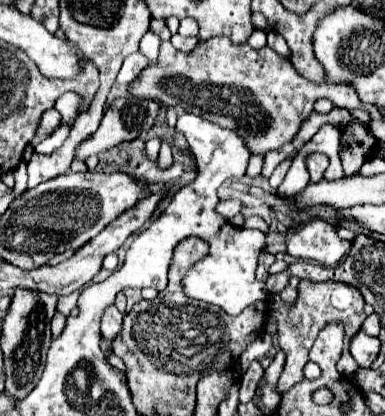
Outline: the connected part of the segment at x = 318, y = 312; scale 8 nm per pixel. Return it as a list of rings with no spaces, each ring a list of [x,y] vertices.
[[[303,279],[299,283],[297,291],[299,291],[299,297],[297,297],[297,303],[293,307],[283,305],[279,295],[271,295],[271,315],[279,323],[279,345],[287,355],[285,369],[283,369],[279,381],[277,381],[277,391],[279,393],[289,391],[295,383],[299,383],[303,379],[303,365],[309,361],[309,351],[311,351],[319,331],[323,327],[327,327],[331,321],[341,321],[345,330],[343,351],[336,364],[338,372],[345,377],[349,377],[359,367],[349,351],[351,339],[361,329],[361,325],[367,317],[365,311],[363,311],[365,301],[363,301],[363,295],[359,293],[359,289],[355,289],[351,285],[345,285],[345,283],[339,283],[339,281],[329,280],[323,281],[323,283],[311,283],[311,281]]]

